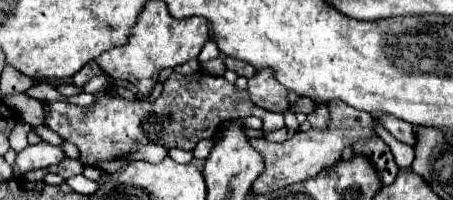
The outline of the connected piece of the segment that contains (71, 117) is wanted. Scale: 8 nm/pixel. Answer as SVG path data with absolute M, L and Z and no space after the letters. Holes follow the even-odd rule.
M201 70L191 76L171 74L165 80L163 92L155 102L131 102L125 98L109 96L107 90L101 90L95 94L95 102L87 108L71 106L67 102L43 102L43 106L47 112L47 126L79 148L83 164L93 164L97 160L113 160L119 154L135 152L137 142L153 142L167 150L193 150L199 140L213 138L227 118L233 120L257 116L263 120L265 132L273 132L285 126L283 114L267 112L259 106L255 108L245 90L237 90L235 84L227 82L223 76L209 76ZM167 114L171 114L173 118L169 120Z

